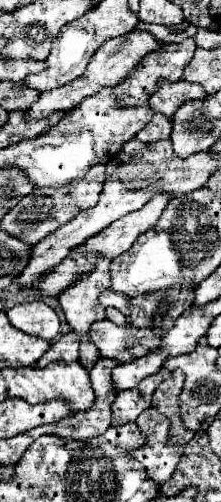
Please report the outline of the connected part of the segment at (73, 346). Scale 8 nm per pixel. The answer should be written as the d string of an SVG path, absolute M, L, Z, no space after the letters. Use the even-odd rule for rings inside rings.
M69 332L65 336L61 336L59 340L55 340L51 344L51 348L43 354L43 358L37 362L39 368L43 366L49 366L53 362L63 362L63 364L71 364L79 358L79 338Z

